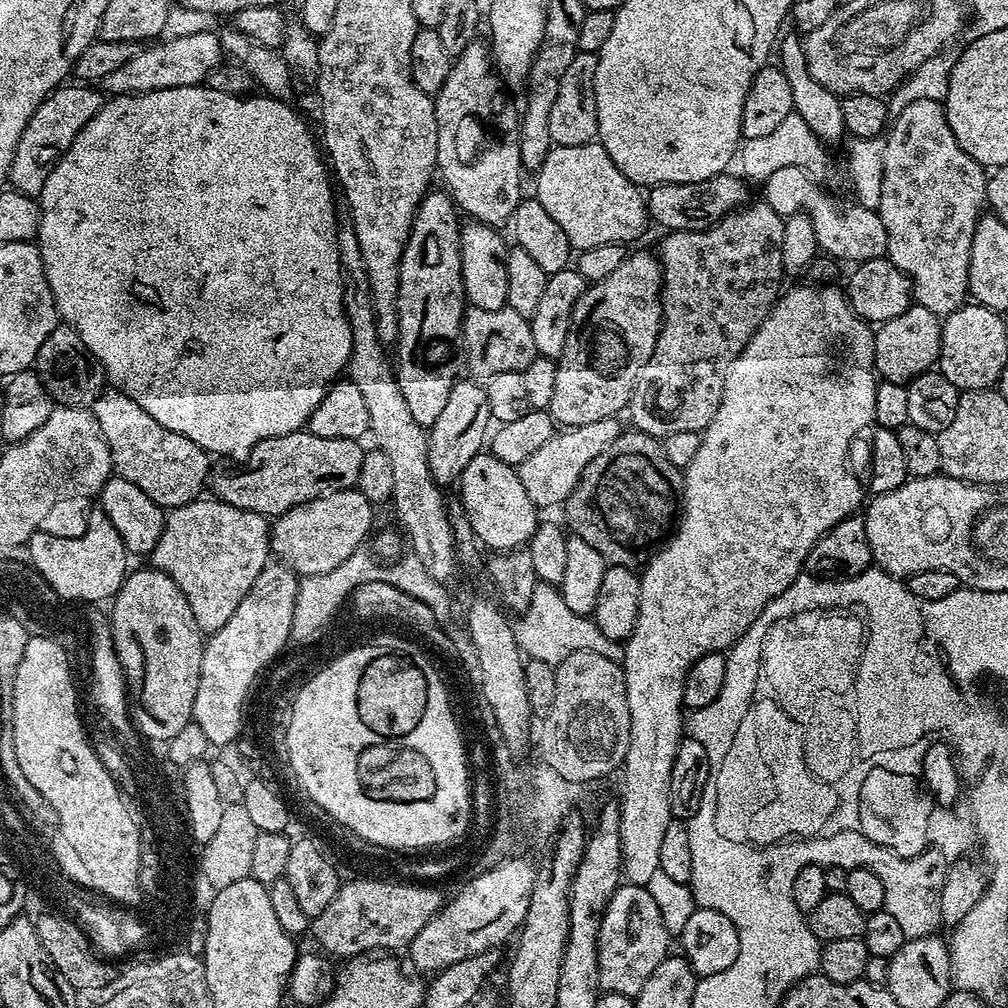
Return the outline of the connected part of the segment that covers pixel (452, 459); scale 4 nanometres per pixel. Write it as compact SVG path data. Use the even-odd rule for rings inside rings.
M457 379L453 383L452 389L450 390L450 399L446 401L446 406L442 409L442 414L438 417L438 422L434 422L434 426L427 429L430 474L434 482L441 486L447 486L447 484L455 485L459 481L462 470L466 470L466 465L470 462L470 458L474 458L485 447L486 434L484 438L484 431L487 430L488 424L490 425L490 421L492 420L490 406L488 405L487 387L475 379L464 379Z

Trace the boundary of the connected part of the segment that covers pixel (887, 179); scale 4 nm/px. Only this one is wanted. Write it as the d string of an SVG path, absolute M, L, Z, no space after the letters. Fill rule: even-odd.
M892 126L887 129L886 139L883 141L882 147L884 150L884 169L882 170L882 198L878 211L882 218L882 226L886 226L887 259L891 260L894 266L898 266L898 270L902 270L902 274L908 276L908 281L912 284L912 298L915 303L926 306L926 310L930 310L938 317L949 316L969 299L970 242L974 238L976 221L980 219L986 208L989 173L986 171L985 165L979 164L974 158L970 158L970 154L966 154L966 150L962 150L962 146L958 146L958 138L954 138L954 130L947 127L941 132L899 132L895 126Z

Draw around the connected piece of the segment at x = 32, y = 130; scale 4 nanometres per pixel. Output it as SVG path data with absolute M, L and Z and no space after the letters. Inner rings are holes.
M84 82L65 83L51 92L42 106L38 106L38 110L34 110L30 122L26 122L26 130L22 130L22 138L18 138L14 162L10 162L8 182L15 191L39 197L42 186L46 184L46 178L60 155L68 149L70 142L74 142L82 126L86 126L86 122L90 122L90 118L94 118L94 114L98 114L104 105L105 97L92 88L95 87Z

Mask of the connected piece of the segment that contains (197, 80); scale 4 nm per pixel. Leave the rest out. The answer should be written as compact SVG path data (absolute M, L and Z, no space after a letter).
M215 31L188 32L185 36L174 37L173 40L163 40L141 47L137 56L126 62L126 66L118 66L114 74L106 74L106 78L102 81L103 91L112 96L126 96L137 92L204 84L209 74L226 56L223 46L220 45L219 35Z

